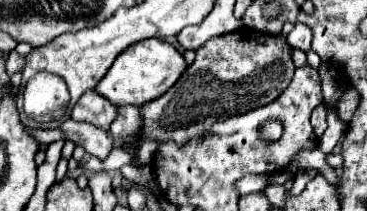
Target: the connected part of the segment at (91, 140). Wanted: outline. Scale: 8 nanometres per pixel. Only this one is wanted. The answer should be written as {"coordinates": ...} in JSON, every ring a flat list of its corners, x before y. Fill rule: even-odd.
{"coordinates":[[68,119,62,123,60,129,66,135,66,141,82,145,86,149,86,153,96,155,100,159,104,159,110,153,110,149,114,147,108,133,90,123,80,123,80,121]]}

